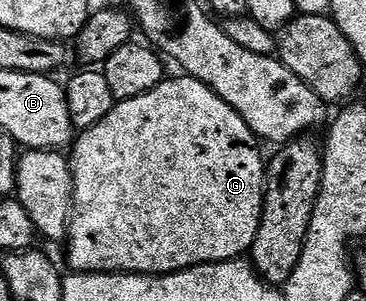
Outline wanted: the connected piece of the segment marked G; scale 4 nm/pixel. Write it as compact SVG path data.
M188 75L170 76L164 81L160 81L155 87L151 87L151 91L147 91L143 95L135 95L135 99L127 99L126 101L116 102L113 110L103 119L99 119L99 123L95 123L95 127L90 129L82 129L76 134L75 140L72 142L71 150L68 154L69 170L73 176L73 214L69 216L69 236L67 238L67 246L69 245L69 269L74 273L147 273L150 275L160 275L163 273L178 273L184 269L190 269L196 265L210 265L211 263L219 263L220 261L236 261L244 258L246 254L252 250L255 243L255 235L259 231L259 223L261 222L261 212L265 206L265 171L267 168L266 158L261 158L261 153L257 150L259 146L259 138L253 134L251 127L247 127L247 123L241 116L234 111L228 103L220 97L215 91L211 91L211 87L207 87L201 81L196 81L194 77Z

